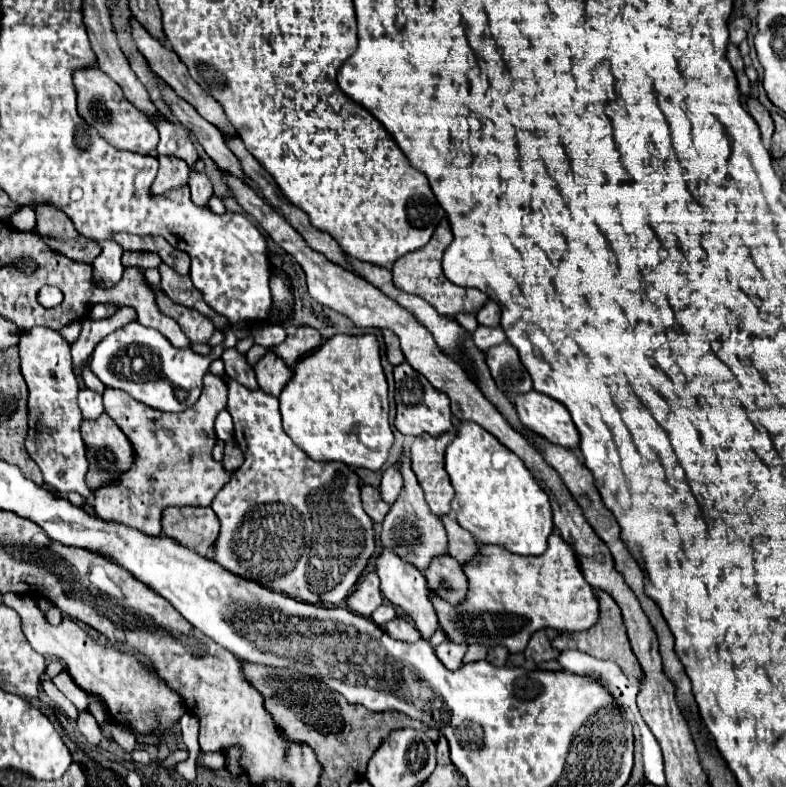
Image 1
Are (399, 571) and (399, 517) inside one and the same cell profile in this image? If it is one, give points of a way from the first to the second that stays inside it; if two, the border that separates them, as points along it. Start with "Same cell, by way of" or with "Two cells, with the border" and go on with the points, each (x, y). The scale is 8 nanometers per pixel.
Two cells, with the border (384, 549), (394, 550), (394, 553), (397, 553), (402, 561), (410, 563), (410, 565), (415, 566), (417, 570), (424, 573)

